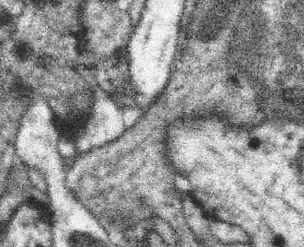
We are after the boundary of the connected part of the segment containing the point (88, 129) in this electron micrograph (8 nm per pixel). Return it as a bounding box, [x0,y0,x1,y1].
[63,60,126,170]

